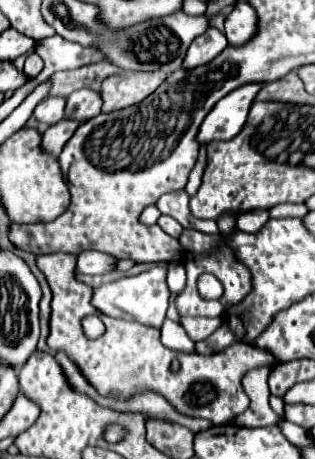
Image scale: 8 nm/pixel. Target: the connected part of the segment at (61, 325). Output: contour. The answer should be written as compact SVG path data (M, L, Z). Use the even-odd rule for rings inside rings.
M66 253L45 254L37 256L37 268L45 274L49 288L53 292L51 298L51 318L49 318L49 338L47 344L51 350L65 350L81 368L85 378L101 392L119 398L129 398L131 394L149 388L163 394L171 404L189 416L205 418L213 424L233 422L241 412L249 406L249 396L243 392L241 378L259 364L270 368L275 364L275 358L263 350L257 350L249 344L233 344L227 350L201 356L201 354L175 354L165 348L159 340L159 330L129 320L117 320L99 314L105 324L105 334L97 340L89 340L83 334L81 320L89 314L97 314L91 306L91 292L87 284L81 284L75 276L77 256ZM173 358L179 360L179 370L171 370Z

